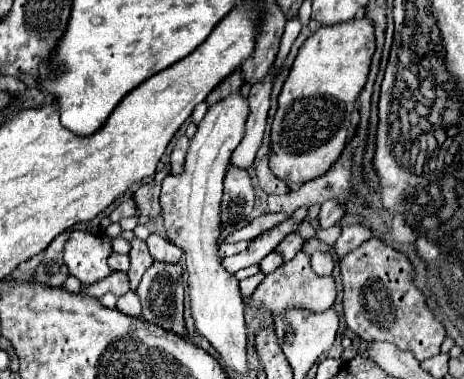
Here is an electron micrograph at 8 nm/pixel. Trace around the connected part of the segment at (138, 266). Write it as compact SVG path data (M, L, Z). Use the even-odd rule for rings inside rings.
M133 239L131 241L131 269L129 269L129 285L131 285L131 291L137 289L143 273L153 265L153 257L149 255L147 251L147 243L141 241L141 239Z

